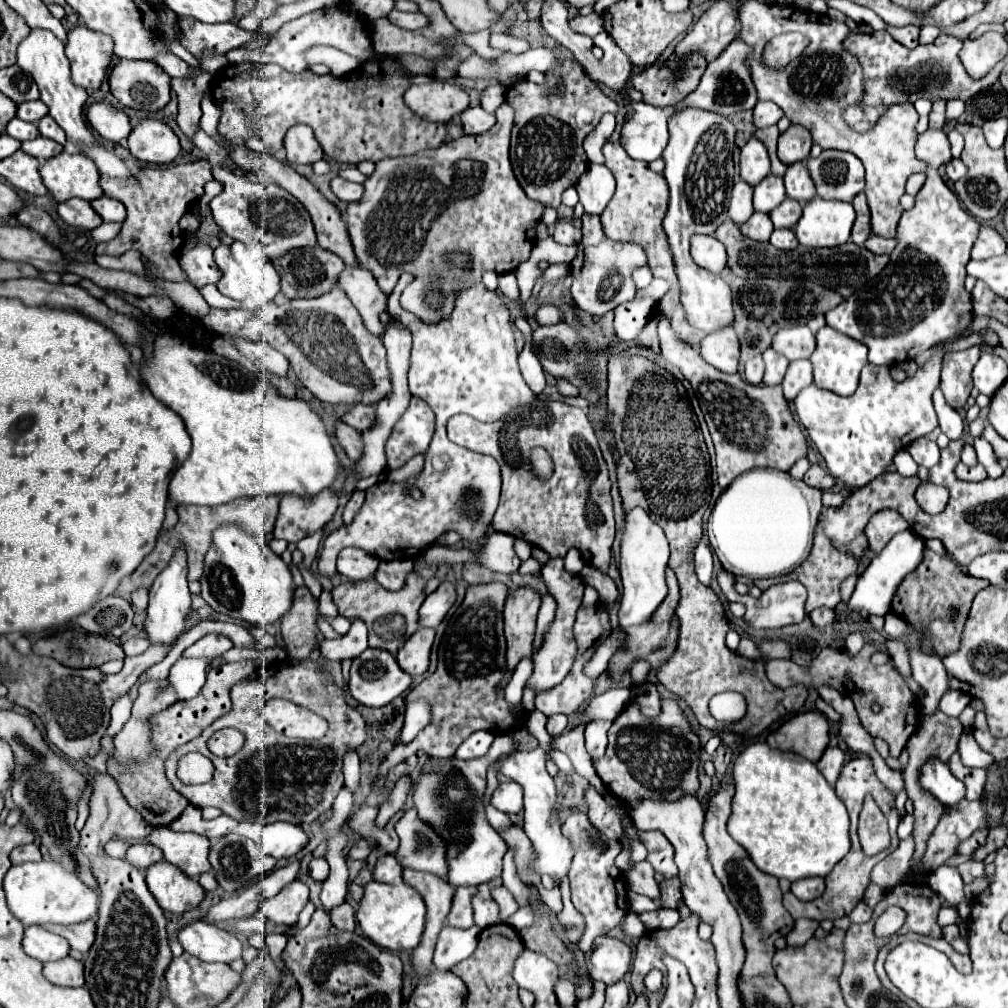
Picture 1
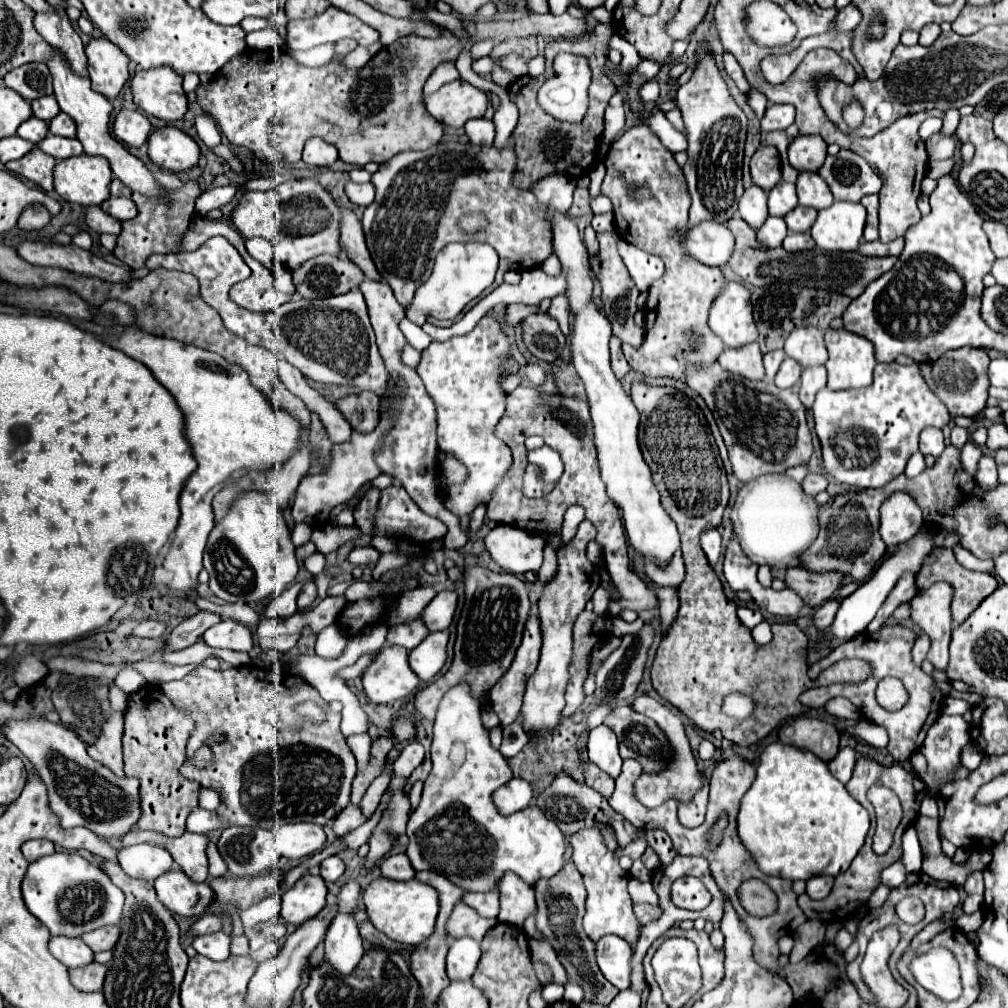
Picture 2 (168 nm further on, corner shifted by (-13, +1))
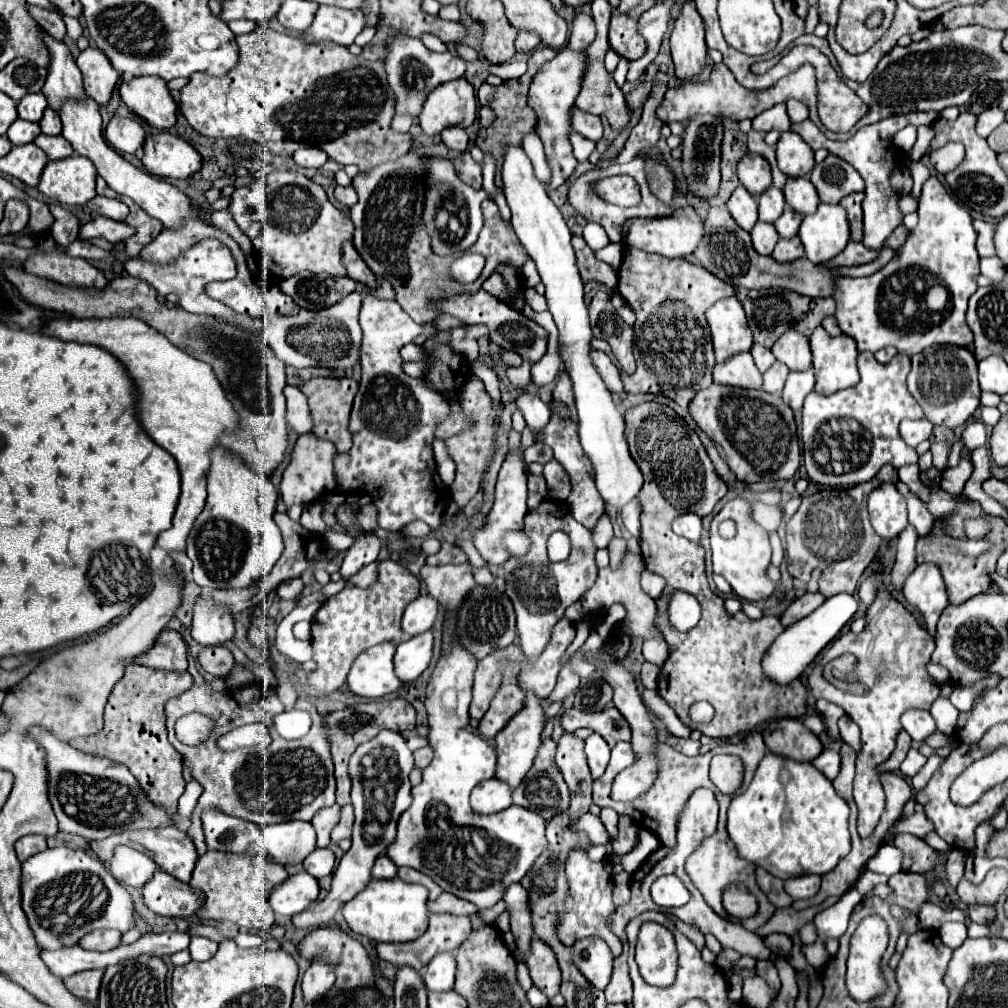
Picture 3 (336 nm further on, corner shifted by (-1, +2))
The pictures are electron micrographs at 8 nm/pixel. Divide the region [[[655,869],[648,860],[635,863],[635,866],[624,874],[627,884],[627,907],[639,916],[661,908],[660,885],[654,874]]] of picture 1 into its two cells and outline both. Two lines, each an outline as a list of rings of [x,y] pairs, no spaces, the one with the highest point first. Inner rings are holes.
[[[648,860],[635,863],[635,866],[624,874],[627,890],[660,902],[661,890],[654,874],[655,869]]]
[[[627,892],[627,907],[629,910],[634,910],[639,916],[646,912],[656,911],[661,908],[660,902],[654,901],[648,897],[638,893]]]

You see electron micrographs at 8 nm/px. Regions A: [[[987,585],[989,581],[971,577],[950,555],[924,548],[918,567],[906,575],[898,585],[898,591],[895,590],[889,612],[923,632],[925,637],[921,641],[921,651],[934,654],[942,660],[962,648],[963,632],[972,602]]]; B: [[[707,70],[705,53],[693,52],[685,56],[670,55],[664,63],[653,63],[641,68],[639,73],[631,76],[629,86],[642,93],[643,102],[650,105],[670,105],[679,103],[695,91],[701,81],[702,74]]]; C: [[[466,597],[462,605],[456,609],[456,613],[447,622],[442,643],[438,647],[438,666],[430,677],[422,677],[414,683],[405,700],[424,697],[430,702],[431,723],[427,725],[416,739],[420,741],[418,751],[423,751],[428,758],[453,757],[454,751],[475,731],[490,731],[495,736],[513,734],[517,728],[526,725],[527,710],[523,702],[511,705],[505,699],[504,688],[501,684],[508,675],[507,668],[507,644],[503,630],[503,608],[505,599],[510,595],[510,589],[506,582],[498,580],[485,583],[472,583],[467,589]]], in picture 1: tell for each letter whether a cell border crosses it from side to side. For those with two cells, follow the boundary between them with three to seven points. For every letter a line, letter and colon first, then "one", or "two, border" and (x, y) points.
A: one
B: one
C: one

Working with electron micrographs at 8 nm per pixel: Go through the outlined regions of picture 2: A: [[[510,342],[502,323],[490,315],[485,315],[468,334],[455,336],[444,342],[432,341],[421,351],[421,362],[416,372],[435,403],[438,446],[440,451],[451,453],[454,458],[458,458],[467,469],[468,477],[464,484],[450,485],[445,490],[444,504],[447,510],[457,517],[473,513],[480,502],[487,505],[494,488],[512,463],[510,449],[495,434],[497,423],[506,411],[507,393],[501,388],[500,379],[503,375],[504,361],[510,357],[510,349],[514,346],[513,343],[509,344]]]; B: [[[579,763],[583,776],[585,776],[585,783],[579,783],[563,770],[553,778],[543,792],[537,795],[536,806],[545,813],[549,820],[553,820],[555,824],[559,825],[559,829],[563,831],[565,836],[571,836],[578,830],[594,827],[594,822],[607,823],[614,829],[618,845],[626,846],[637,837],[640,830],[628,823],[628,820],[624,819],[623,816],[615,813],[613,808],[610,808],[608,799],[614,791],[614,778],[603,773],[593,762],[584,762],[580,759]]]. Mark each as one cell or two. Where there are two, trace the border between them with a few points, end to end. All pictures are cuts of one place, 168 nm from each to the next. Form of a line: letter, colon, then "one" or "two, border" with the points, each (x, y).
A: one
B: two, border (584, 784), (589, 785), (607, 799)

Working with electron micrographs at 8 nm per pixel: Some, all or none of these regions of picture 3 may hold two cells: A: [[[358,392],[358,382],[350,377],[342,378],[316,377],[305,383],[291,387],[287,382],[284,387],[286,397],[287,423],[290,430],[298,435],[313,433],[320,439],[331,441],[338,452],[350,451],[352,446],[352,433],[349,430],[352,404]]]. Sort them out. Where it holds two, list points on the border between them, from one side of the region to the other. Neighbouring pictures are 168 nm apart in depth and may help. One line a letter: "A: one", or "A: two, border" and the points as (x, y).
A: two, border (299, 385), (310, 408), (313, 424), (312, 431)

